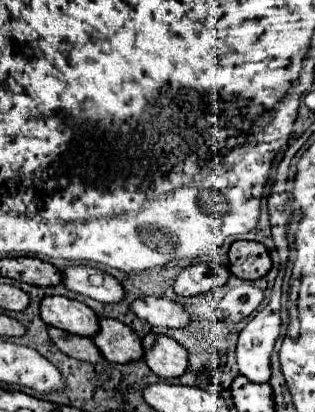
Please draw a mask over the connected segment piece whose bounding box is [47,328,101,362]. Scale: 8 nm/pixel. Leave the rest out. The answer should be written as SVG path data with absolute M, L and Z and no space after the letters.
M49 328L49 340L67 356L83 360L83 362L97 362L101 360L101 354L97 350L97 346L93 346L91 338L85 336L77 336L77 334L69 334L63 332L59 328Z

